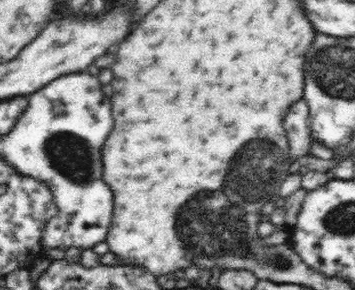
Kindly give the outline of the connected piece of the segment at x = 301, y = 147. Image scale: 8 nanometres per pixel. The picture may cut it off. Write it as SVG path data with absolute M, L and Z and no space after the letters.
M296 101L286 117L284 117L284 127L288 133L290 141L290 152L292 156L302 157L309 155L310 145L313 136L310 131L309 107L306 101Z

